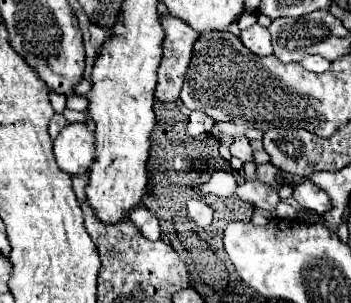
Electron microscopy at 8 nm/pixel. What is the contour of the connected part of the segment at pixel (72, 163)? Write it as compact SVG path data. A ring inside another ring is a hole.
M70 123L54 139L54 155L60 169L84 175L94 161L94 131L86 123Z

